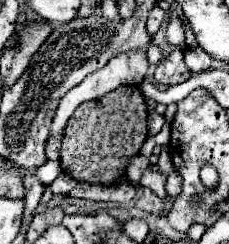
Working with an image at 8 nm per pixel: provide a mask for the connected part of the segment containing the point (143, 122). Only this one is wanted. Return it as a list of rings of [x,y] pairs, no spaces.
[[[121,86],[97,102],[83,102],[67,122],[61,166],[77,182],[113,184],[125,174],[127,160],[139,154],[147,138],[147,104],[137,86]]]

